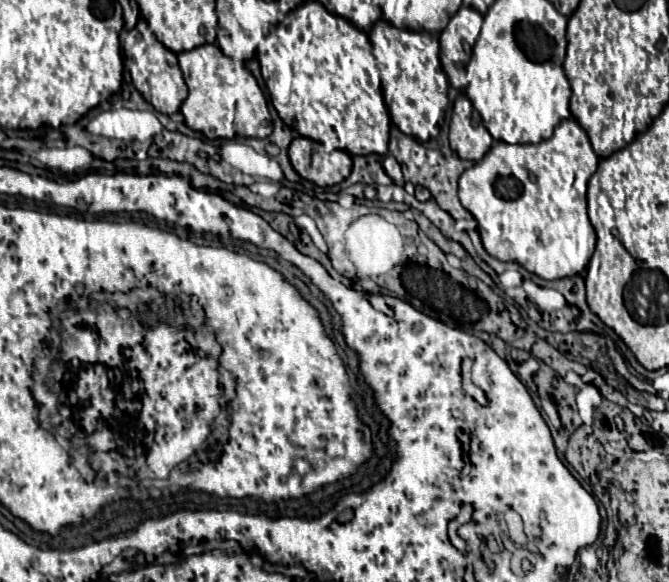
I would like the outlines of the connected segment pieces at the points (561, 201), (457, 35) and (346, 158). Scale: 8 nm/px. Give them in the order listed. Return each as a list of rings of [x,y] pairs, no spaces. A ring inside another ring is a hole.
[[[568,118],[568,120],[562,120],[556,128],[554,128],[554,136],[540,142],[540,144],[506,144],[506,142],[498,142],[498,146],[494,146],[478,164],[474,164],[472,168],[468,168],[462,178],[458,180],[458,198],[462,202],[462,206],[476,218],[478,222],[478,232],[482,236],[482,244],[486,248],[486,252],[502,262],[518,262],[522,264],[528,272],[534,272],[538,274],[540,278],[544,280],[558,280],[558,278],[566,278],[576,276],[580,274],[588,262],[590,262],[590,256],[594,252],[594,244],[596,244],[596,234],[594,234],[594,228],[588,220],[587,212],[587,187],[590,180],[590,176],[596,172],[596,166],[598,166],[598,156],[594,154],[592,146],[590,146],[590,140],[586,136],[586,132],[582,130],[582,126],[578,126],[576,120]]]
[[[462,6],[458,14],[449,21],[446,30],[440,34],[440,62],[442,68],[450,80],[453,88],[462,89],[466,94],[466,84],[472,82],[474,78],[474,68],[472,68],[472,54],[474,54],[474,44],[478,42],[478,36],[482,32],[484,24],[484,14],[476,12],[474,8]]]
[[[304,136],[292,140],[288,148],[288,156],[290,156],[294,170],[302,178],[318,186],[338,184],[344,178],[348,178],[352,170],[350,154],[346,154],[344,150],[326,152],[322,146],[314,148],[314,140],[304,138]]]

